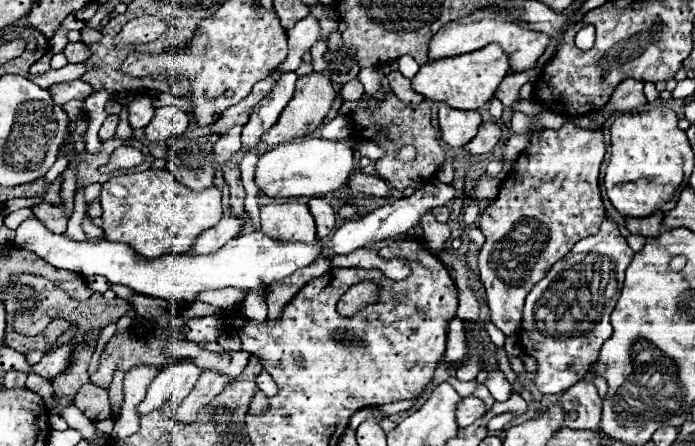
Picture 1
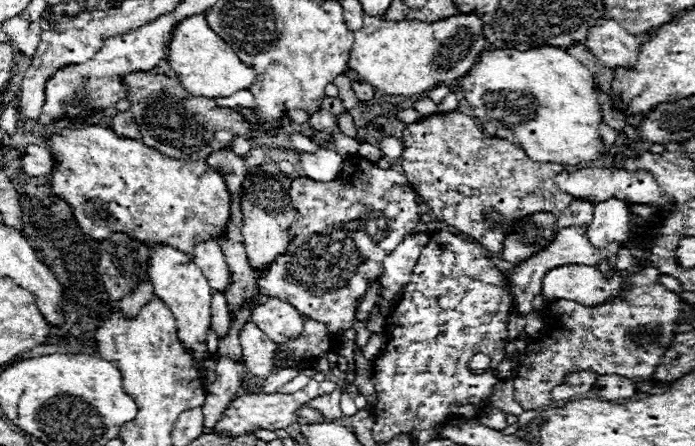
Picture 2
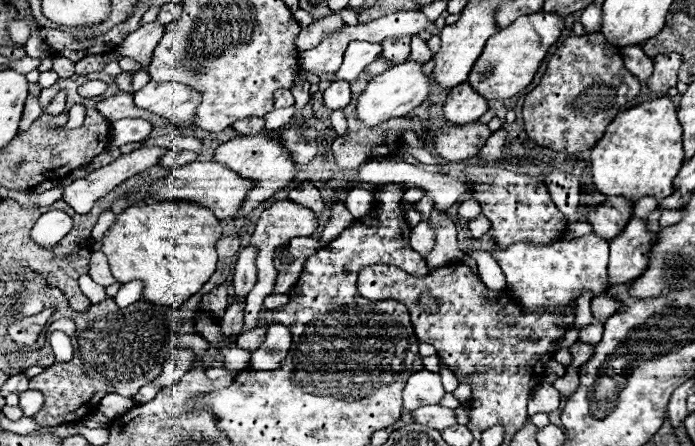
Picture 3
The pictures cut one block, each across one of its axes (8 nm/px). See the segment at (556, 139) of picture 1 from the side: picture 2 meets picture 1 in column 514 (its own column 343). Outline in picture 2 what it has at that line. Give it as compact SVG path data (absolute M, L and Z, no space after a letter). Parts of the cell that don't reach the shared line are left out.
M348 156L344 158L342 172L338 174L338 180L330 182L316 182L310 178L296 178L290 184L290 198L294 200L294 208L298 212L298 220L294 220L290 234L290 248L274 264L258 272L256 284L258 284L258 296L278 296L282 300L288 300L294 304L302 314L326 322L330 332L342 334L346 328L356 330L356 344L364 348L370 340L368 328L358 322L356 306L354 302L360 300L368 286L378 280L384 272L382 260L408 236L414 232L420 212L418 212L418 194L412 188L412 184L406 180L406 176L398 170L382 170L370 160L362 156Z

